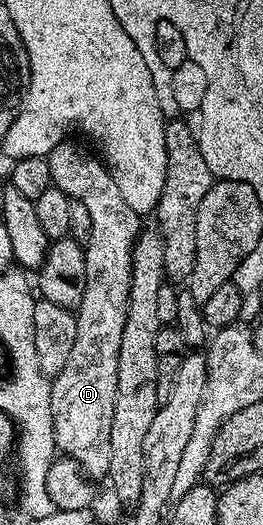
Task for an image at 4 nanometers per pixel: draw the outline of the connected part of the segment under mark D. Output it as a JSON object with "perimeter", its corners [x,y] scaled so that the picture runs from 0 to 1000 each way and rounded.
{"perimeter":[[[251,270],[209,278],[179,299],[190,316],[198,356],[240,362],[266,381],[316,385],[346,406],[346,446],[319,467],[323,505],[331,507],[331,547],[316,550],[316,575],[285,589],[293,634],[285,659],[270,659],[270,682],[255,697],[194,724],[194,766],[186,794],[202,800],[202,834],[213,859],[240,869],[285,872],[300,888],[342,910],[411,909],[422,880],[422,796],[437,796],[437,754],[452,735],[452,659],[468,659],[468,621],[483,613],[483,575],[498,552],[498,507],[506,470],[521,448],[544,440],[540,413],[452,370],[437,339],[414,335],[414,322],[350,288]]]}

